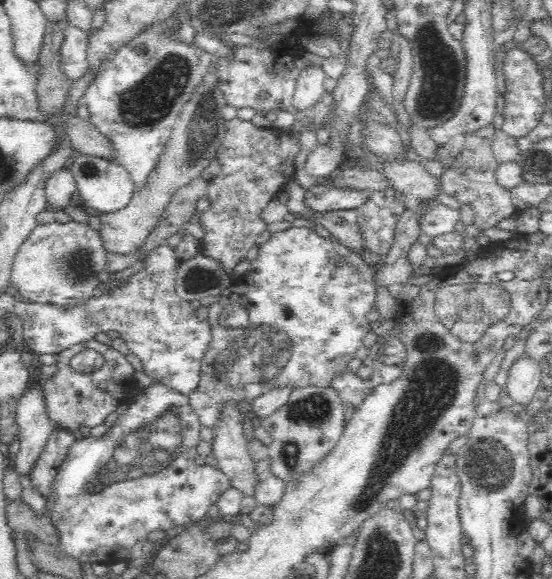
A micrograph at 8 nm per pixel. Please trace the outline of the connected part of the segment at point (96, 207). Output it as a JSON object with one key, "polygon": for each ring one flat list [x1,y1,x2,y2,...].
{"polygon":[[75,153,67,167,71,170,81,197,82,207,89,212,112,213,128,206,135,192,136,183,130,173,119,163,94,155]]}

